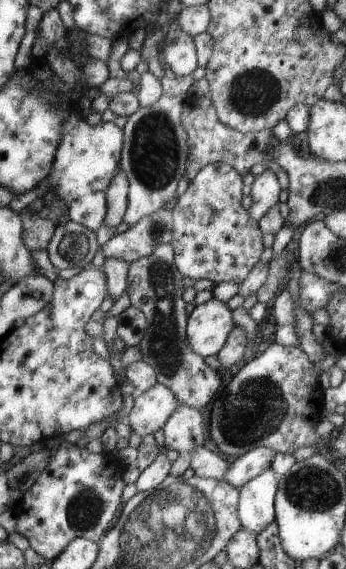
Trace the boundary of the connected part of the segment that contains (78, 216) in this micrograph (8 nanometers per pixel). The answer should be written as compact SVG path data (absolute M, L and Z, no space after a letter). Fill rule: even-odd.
M94 191L81 196L79 199L72 201L68 208L71 220L91 230L97 230L105 221L107 211L106 193L104 191Z

